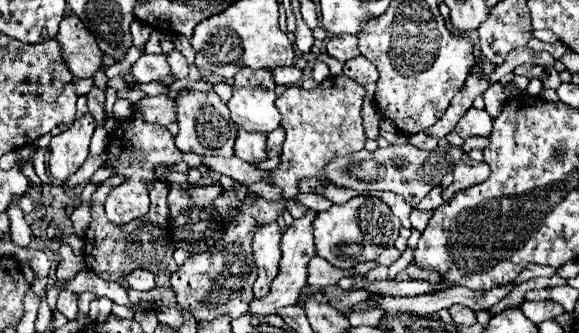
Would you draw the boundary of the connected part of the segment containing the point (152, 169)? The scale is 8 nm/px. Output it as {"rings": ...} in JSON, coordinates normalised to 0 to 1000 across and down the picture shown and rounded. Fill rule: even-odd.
{"rings":[[[231,333],[231,345],[221,363],[204,369],[197,399],[187,405],[187,477],[176,489],[176,502],[193,502],[200,526],[214,532],[211,556],[197,562],[193,580],[183,598],[183,646],[193,670],[221,670],[228,658],[238,658],[256,640],[256,550],[283,544],[294,550],[287,532],[297,520],[294,502],[314,483],[314,459],[301,435],[301,411],[290,399],[283,375],[273,369],[252,369],[242,333]]]}

